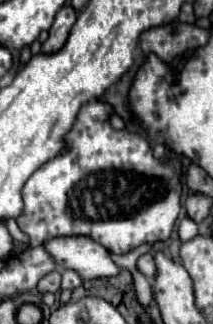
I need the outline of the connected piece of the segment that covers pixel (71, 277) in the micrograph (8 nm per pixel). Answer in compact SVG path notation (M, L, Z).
M63 269L61 275L63 275L61 289L77 289L77 287L81 285L81 277L77 275L77 271L73 271L73 269Z

